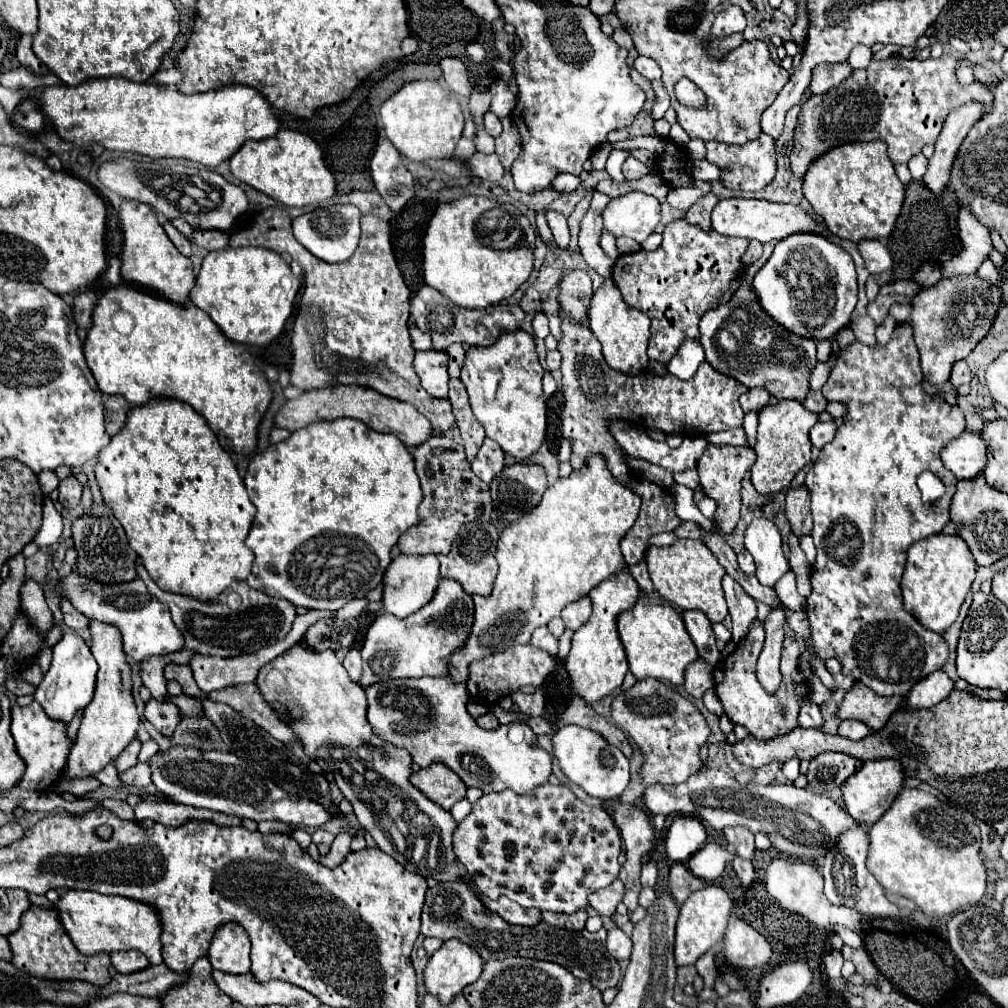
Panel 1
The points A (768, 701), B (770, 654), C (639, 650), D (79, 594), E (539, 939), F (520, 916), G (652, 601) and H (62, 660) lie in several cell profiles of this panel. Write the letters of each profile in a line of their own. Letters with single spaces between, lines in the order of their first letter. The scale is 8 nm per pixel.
A
B
C G
D
E
F
H

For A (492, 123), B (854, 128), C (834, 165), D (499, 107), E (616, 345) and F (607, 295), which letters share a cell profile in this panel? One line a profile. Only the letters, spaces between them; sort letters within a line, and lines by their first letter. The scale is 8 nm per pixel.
A
B
C
D
E F

